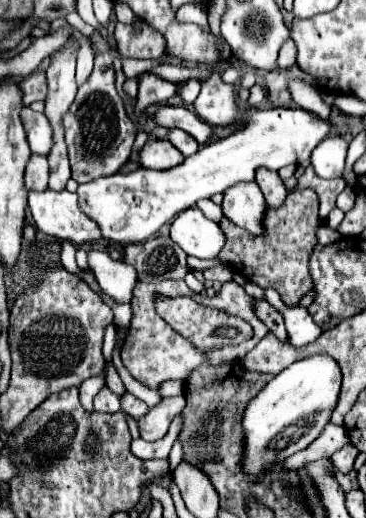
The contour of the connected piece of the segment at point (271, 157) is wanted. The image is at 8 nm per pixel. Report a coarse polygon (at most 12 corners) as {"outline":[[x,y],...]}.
{"outline":[[253,111],[175,169],[79,185],[107,241],[143,243],[199,199],[307,161],[331,121]]}

